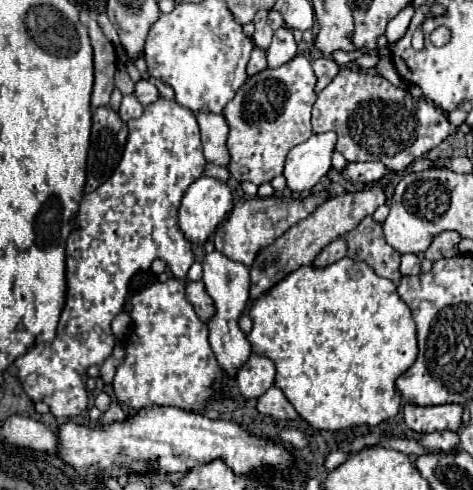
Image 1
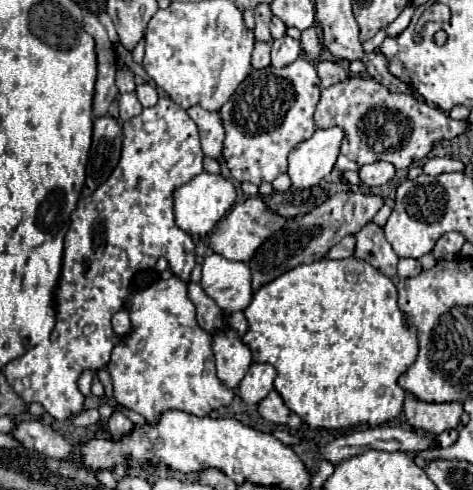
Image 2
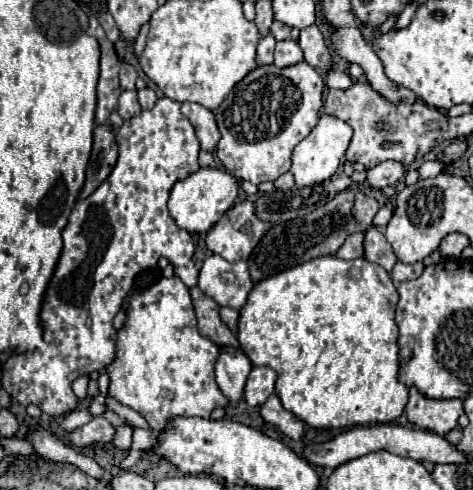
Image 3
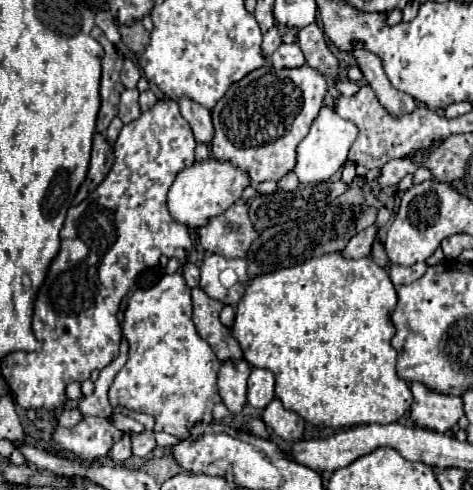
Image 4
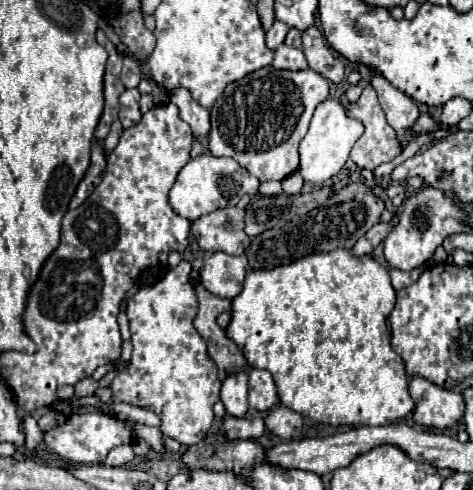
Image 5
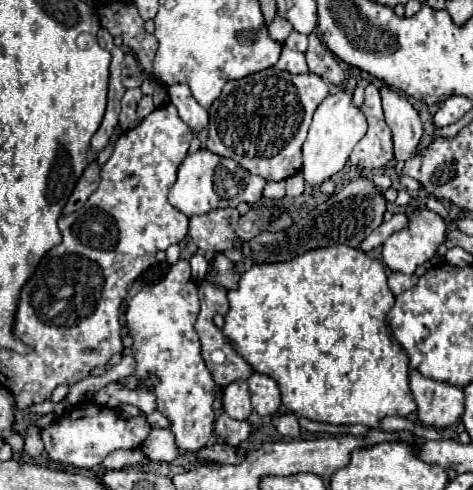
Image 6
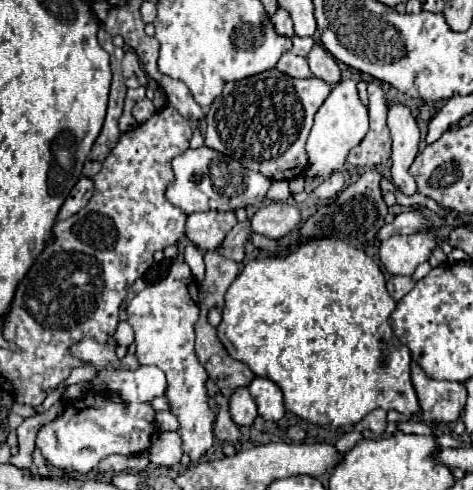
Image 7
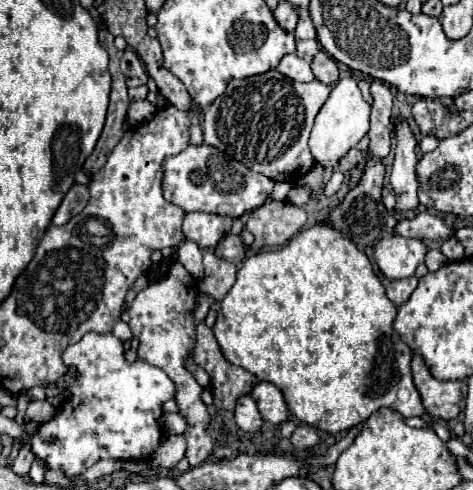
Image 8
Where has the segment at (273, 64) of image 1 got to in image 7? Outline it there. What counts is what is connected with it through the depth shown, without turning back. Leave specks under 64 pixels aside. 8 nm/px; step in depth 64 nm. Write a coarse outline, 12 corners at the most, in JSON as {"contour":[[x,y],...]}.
{"contour":[[284,52],[276,68],[294,78],[312,76],[306,58]]}

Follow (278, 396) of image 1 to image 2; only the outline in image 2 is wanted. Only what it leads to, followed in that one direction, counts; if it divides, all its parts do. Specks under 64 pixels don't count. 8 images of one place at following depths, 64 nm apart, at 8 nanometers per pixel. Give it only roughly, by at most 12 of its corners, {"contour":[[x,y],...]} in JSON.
{"contour":[[276,390],[258,404],[264,420],[294,428],[302,420]]}

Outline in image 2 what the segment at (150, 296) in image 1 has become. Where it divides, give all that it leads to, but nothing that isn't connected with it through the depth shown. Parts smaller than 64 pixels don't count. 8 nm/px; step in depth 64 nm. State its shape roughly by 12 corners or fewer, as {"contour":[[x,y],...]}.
{"contour":[[186,282],[132,296],[108,362],[118,404],[156,422],[234,392]]}

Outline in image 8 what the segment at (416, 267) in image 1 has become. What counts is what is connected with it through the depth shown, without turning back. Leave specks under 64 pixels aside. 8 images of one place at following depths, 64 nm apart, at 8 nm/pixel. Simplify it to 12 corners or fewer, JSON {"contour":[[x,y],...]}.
{"contour":[[418,278],[392,280],[386,288],[396,306],[410,298]]}

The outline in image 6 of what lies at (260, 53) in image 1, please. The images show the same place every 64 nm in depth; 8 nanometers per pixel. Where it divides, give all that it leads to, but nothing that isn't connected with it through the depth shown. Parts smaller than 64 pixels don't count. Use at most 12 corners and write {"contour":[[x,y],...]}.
{"contour":[[282,16],[268,26],[268,36],[280,44],[290,36],[292,26]]}

